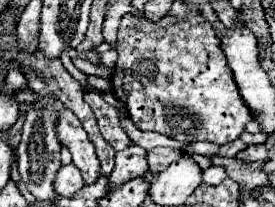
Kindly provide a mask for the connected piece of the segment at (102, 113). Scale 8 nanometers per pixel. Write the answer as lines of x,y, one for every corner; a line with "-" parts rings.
98,91
84,93
84,101
92,107
96,119
98,119
98,127
100,127
102,137
116,151
121,151
131,144
124,130
120,127
120,123
118,123
118,110
112,107
112,105
108,105

